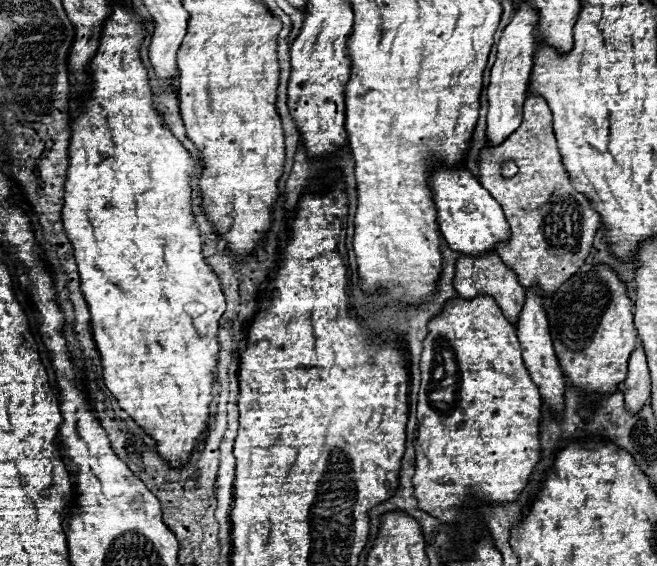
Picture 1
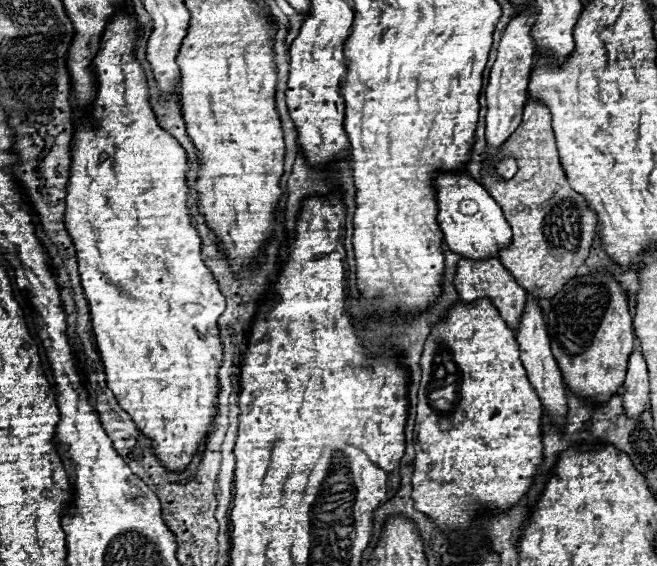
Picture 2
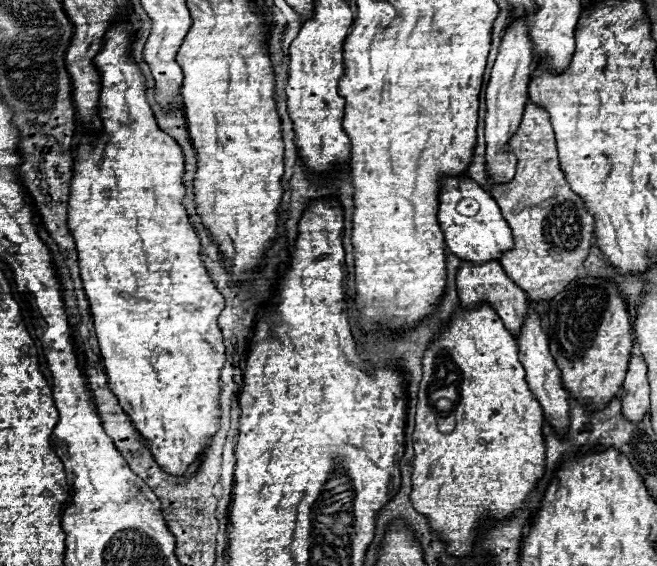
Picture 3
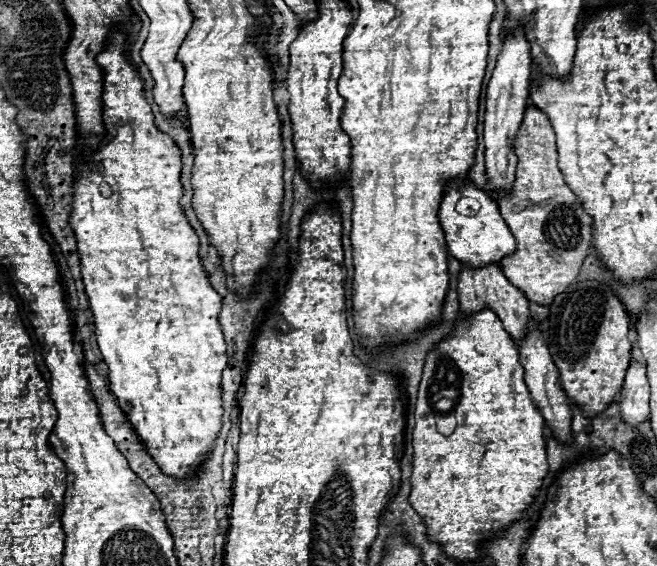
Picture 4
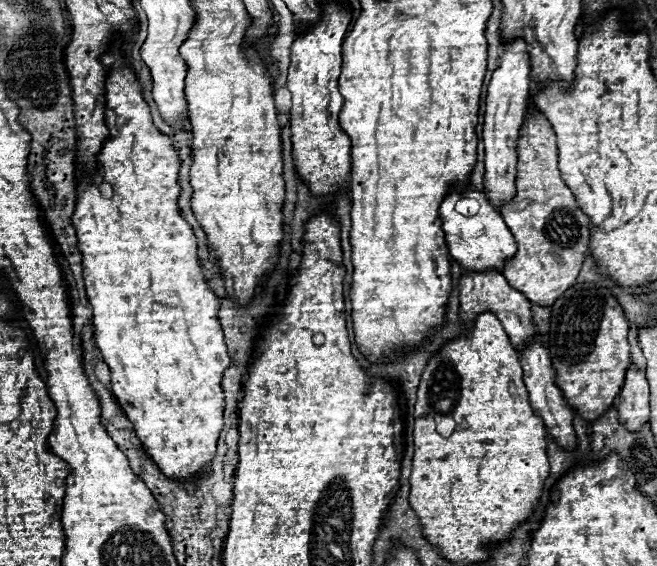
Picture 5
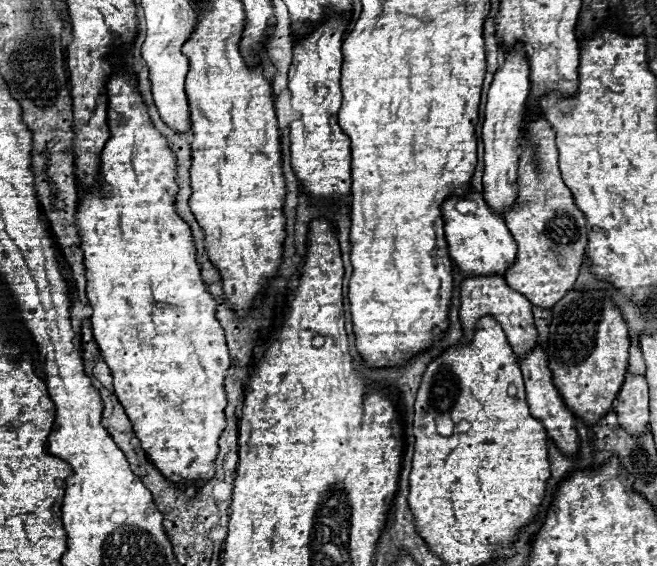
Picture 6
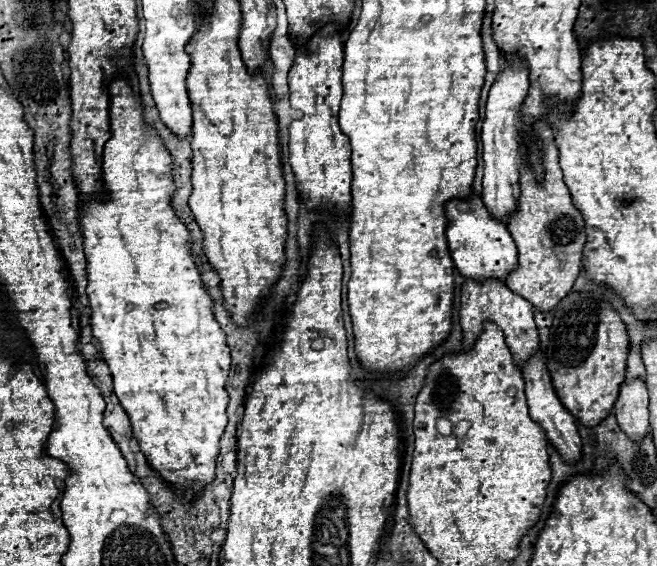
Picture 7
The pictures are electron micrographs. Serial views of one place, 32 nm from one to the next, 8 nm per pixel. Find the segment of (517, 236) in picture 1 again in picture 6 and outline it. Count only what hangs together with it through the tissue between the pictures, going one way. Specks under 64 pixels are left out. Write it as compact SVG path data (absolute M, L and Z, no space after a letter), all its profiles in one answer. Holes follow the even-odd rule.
M540 116L526 126L524 138L520 140L520 148L522 148L520 168L518 168L520 194L518 194L516 204L504 214L506 226L518 244L518 254L516 254L516 262L512 264L512 268L508 268L504 278L512 290L518 290L534 306L548 310L554 306L554 302L558 302L558 298L562 298L568 290L572 290L572 286L578 278L578 272L580 272L580 266L584 260L584 248L588 242L586 218L576 208L572 192L562 182L560 168L558 168L558 148L554 142L554 130L546 118Z

